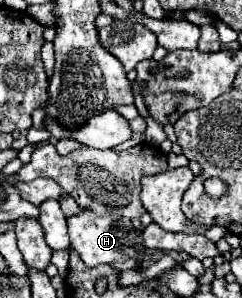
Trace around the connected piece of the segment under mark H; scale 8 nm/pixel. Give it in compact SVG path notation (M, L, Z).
M82 211L82 215L68 219L68 235L72 249L80 255L86 267L108 263L118 273L122 273L128 269L138 269L144 261L146 247L142 245L142 231L134 229L132 221L126 217L118 217L118 215L98 217L92 211Z

